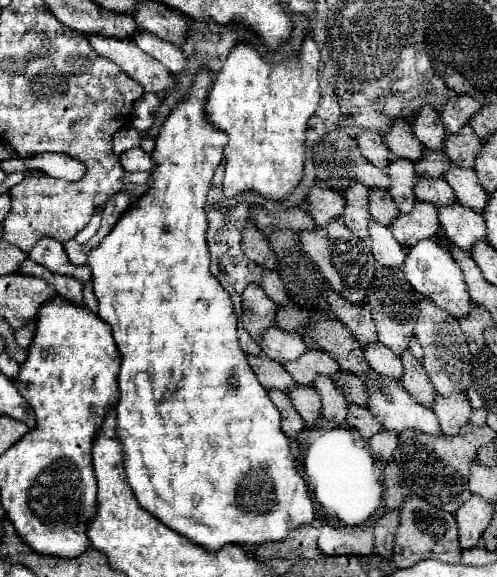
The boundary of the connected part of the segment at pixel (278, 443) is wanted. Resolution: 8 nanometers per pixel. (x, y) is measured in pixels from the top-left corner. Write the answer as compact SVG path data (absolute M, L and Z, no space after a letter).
M202 71L190 97L164 121L152 153L156 167L152 169L150 191L120 217L100 247L88 253L88 267L92 269L94 295L100 301L98 317L110 323L122 355L116 433L124 445L128 483L140 507L176 533L216 551L232 543L280 541L294 527L314 521L314 503L306 481L296 471L288 437L282 433L280 413L252 373L238 343L238 319L230 295L208 269L206 195L228 141L226 133L206 121L204 105L210 87L210 73Z

